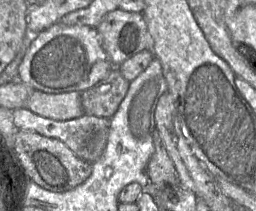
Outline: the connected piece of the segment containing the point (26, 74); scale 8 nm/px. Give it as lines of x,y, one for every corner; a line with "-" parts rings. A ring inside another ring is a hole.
57,22
30,42
18,67
18,79
42,92
82,92
103,80
113,67
96,28

